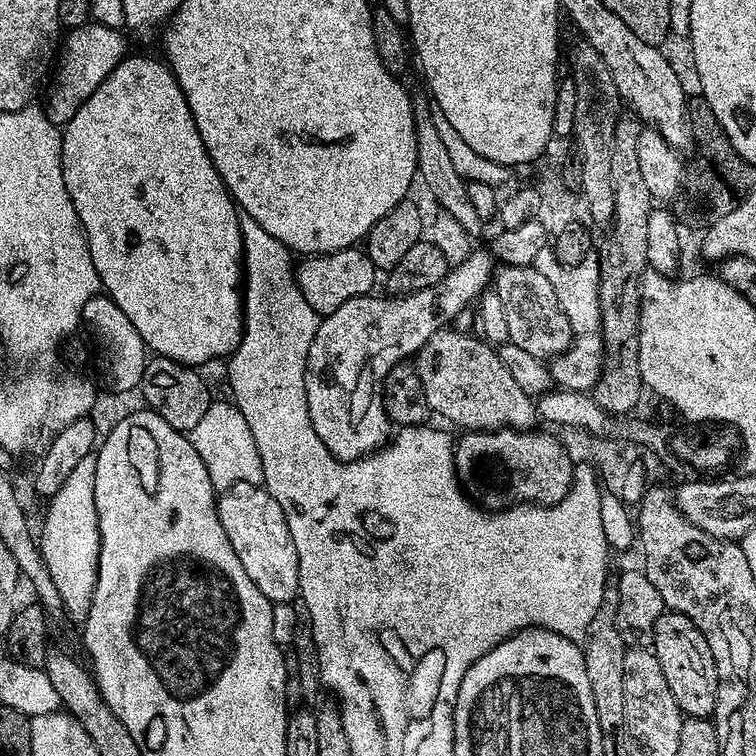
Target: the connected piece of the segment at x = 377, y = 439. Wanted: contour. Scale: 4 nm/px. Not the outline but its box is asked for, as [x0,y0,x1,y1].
[306,250,494,460]

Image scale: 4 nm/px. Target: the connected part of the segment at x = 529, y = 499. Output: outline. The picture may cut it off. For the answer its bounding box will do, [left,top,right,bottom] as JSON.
[454,428,574,510]

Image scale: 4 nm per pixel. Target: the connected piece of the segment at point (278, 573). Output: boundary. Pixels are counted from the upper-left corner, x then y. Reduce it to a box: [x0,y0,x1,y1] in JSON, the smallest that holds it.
[217,480,300,604]

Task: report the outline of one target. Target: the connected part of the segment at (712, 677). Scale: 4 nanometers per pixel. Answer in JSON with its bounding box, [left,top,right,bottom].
[650,610,718,717]

